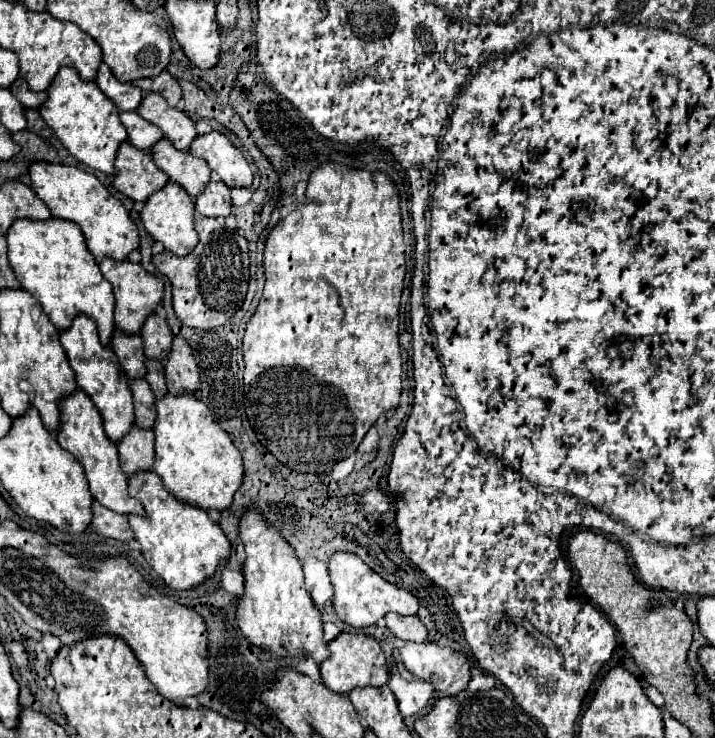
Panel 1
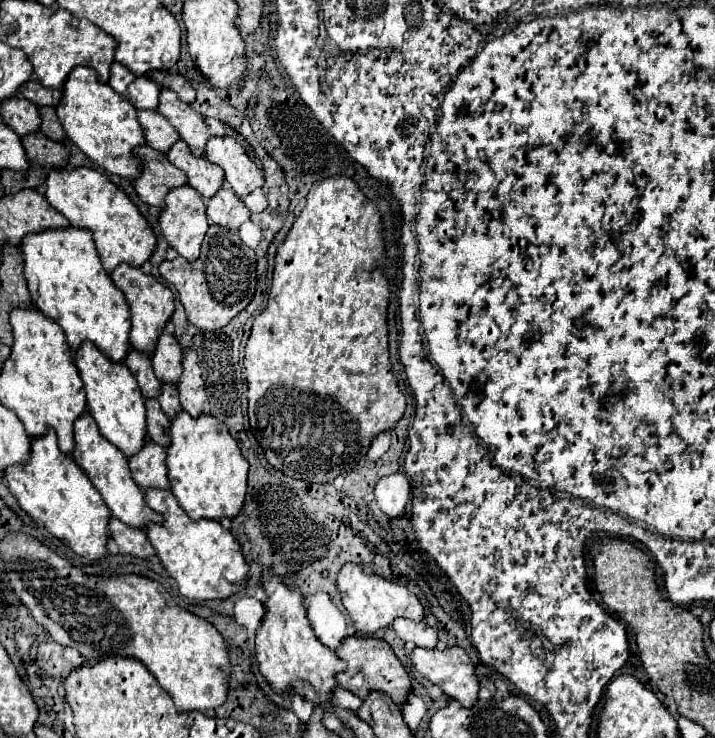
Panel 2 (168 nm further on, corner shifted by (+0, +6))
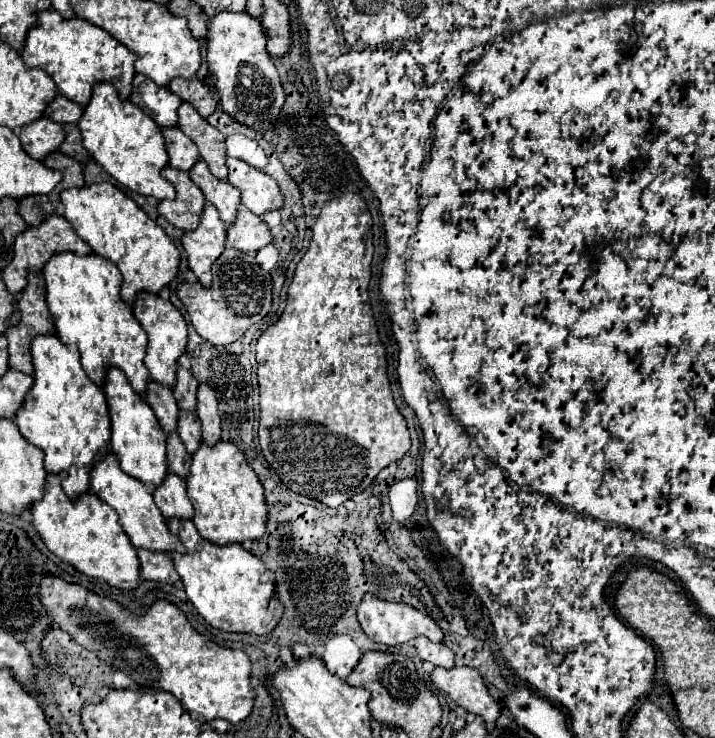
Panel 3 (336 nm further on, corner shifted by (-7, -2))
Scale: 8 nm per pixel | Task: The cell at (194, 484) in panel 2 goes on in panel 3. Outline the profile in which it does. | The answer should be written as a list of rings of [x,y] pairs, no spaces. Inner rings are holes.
[[[220,440],[214,446],[200,442],[198,450],[192,454],[186,490],[194,506],[192,522],[196,524],[202,538],[214,544],[232,544],[244,540],[258,540],[264,534],[264,488],[258,482],[256,472],[248,466],[244,452],[234,442]]]

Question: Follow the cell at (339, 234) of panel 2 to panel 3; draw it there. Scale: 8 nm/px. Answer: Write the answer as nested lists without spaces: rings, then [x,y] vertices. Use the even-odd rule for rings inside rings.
[[[344,194],[326,202],[312,226],[308,252],[294,270],[286,308],[278,322],[266,328],[256,342],[260,388],[258,440],[262,454],[286,486],[296,486],[296,492],[316,496],[330,508],[364,492],[382,468],[410,450],[410,432],[390,392],[386,348],[380,342],[368,302],[374,256],[372,238],[372,216],[358,194]]]

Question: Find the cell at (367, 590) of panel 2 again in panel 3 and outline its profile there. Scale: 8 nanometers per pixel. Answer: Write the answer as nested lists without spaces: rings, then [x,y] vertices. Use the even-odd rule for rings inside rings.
[[[366,592],[362,596],[362,602],[358,606],[358,622],[362,626],[362,630],[368,634],[368,638],[372,638],[374,642],[382,642],[382,644],[388,644],[388,646],[398,646],[398,644],[404,644],[420,634],[428,636],[432,642],[442,642],[444,634],[442,630],[438,628],[438,624],[424,612],[412,608],[410,604],[404,604],[404,602],[384,602],[380,598],[376,598],[374,594]]]

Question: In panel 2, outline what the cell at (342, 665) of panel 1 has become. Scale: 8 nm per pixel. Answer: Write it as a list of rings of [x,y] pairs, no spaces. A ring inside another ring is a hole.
[[[351,636],[351,638],[345,638],[343,644],[337,648],[337,656],[343,662],[347,662],[347,672],[337,676],[337,682],[341,688],[353,692],[361,700],[365,700],[365,696],[369,696],[369,692],[379,690],[379,692],[387,692],[399,708],[403,708],[407,704],[409,694],[411,694],[411,678],[385,640],[379,640],[373,636]],[[357,674],[363,676],[363,686],[357,686],[357,682],[353,680]]]

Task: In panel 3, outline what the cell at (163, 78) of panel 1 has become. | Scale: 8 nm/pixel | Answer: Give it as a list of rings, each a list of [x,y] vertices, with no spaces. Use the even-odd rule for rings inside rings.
[[[174,78],[168,84],[168,90],[178,94],[184,102],[190,102],[202,118],[208,118],[216,110],[216,100],[212,100],[212,94],[208,86],[204,86],[196,78]]]

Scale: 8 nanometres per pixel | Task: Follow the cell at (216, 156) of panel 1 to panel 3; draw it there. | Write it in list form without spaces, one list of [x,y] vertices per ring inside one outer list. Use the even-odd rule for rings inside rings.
[[[226,158],[226,166],[228,166],[228,182],[240,190],[242,204],[250,212],[262,216],[268,210],[282,208],[282,194],[272,176],[252,168],[250,164],[238,158]]]

